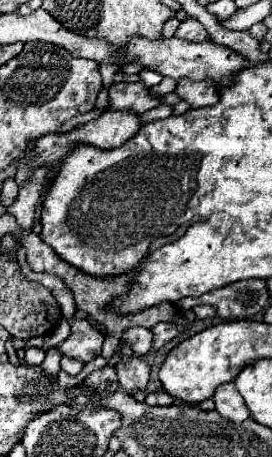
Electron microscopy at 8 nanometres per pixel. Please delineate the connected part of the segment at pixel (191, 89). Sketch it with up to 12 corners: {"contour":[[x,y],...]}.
{"contour":[[178,80],[174,90],[192,108],[214,106],[218,92],[210,80]]}

